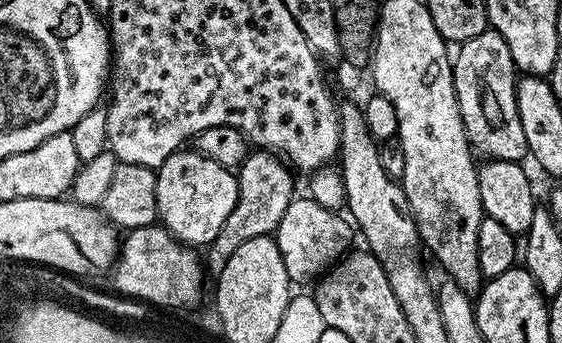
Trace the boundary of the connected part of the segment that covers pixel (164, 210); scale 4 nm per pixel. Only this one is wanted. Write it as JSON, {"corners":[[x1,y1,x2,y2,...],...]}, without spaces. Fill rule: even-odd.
{"corners":[[194,151,174,153,157,170,158,220,171,236,184,245,210,246,211,241,217,239,225,219,229,219,229,211,233,211,237,203,238,190,238,176,221,167,221,163,213,163,213,159]]}

